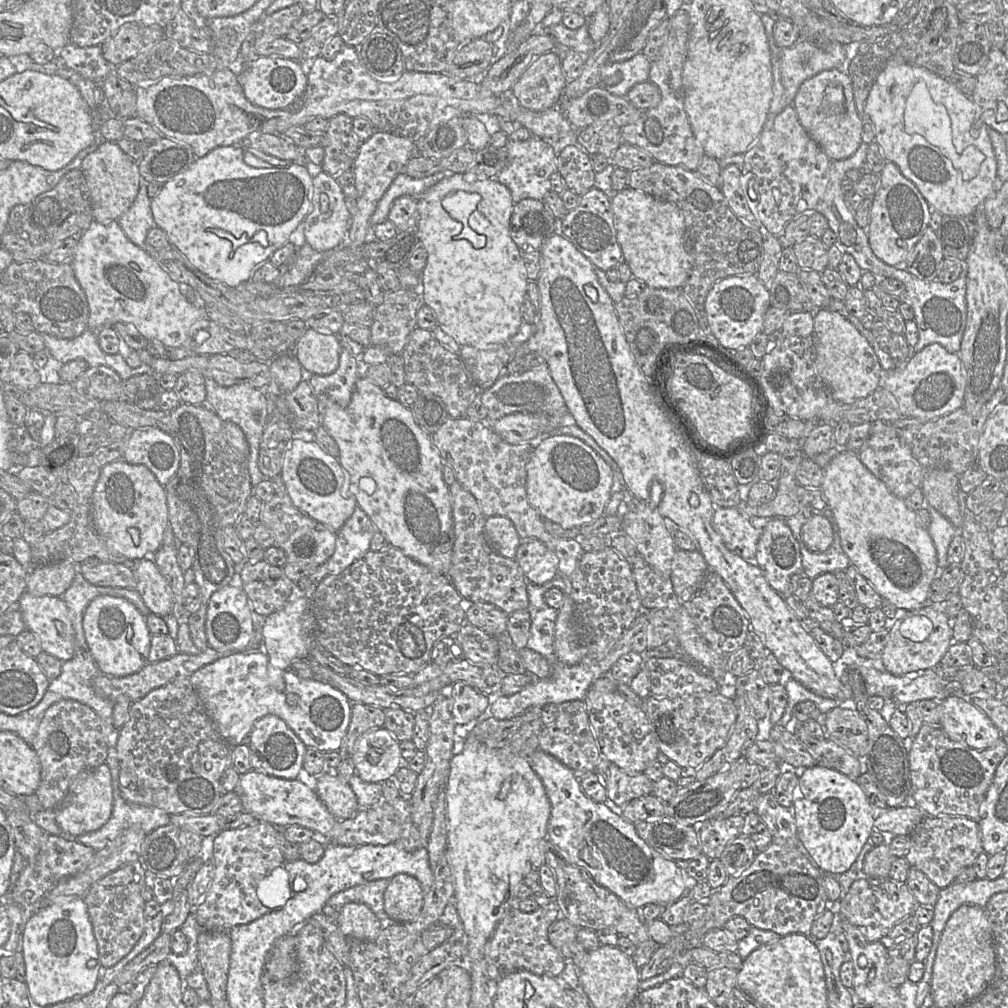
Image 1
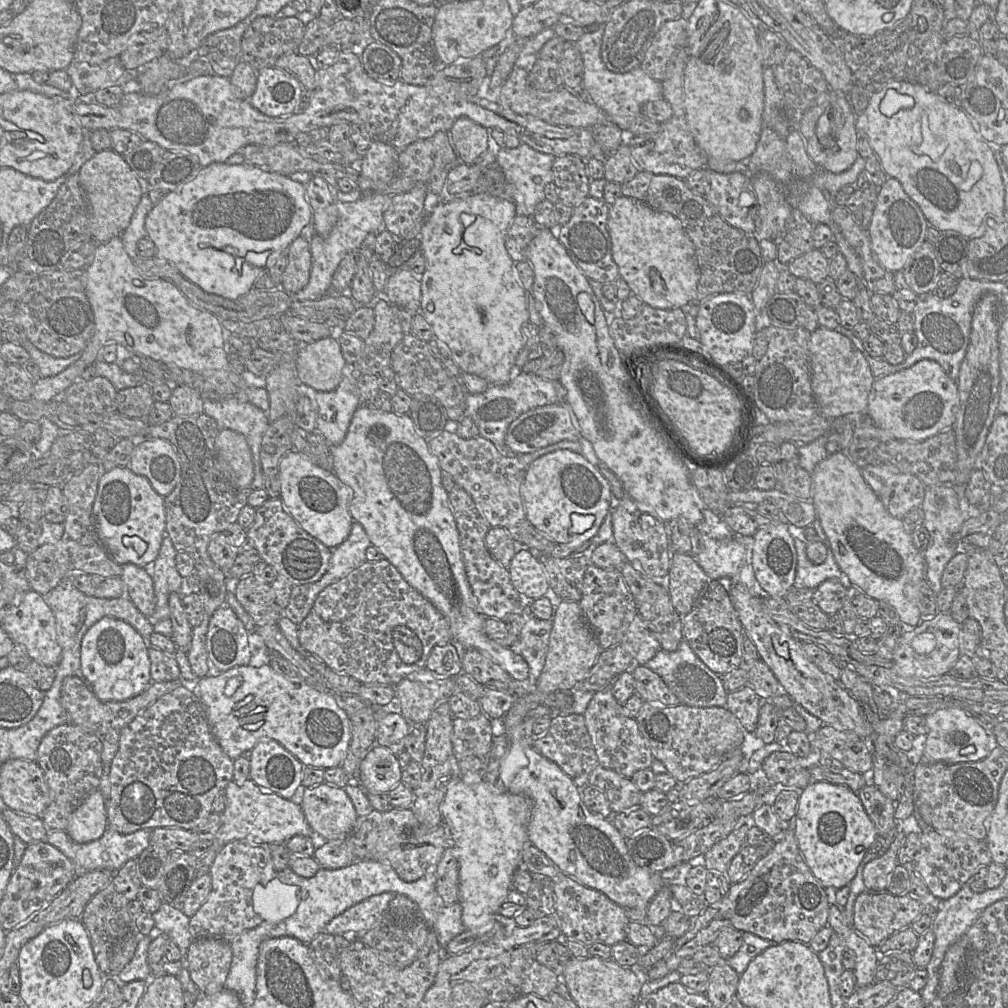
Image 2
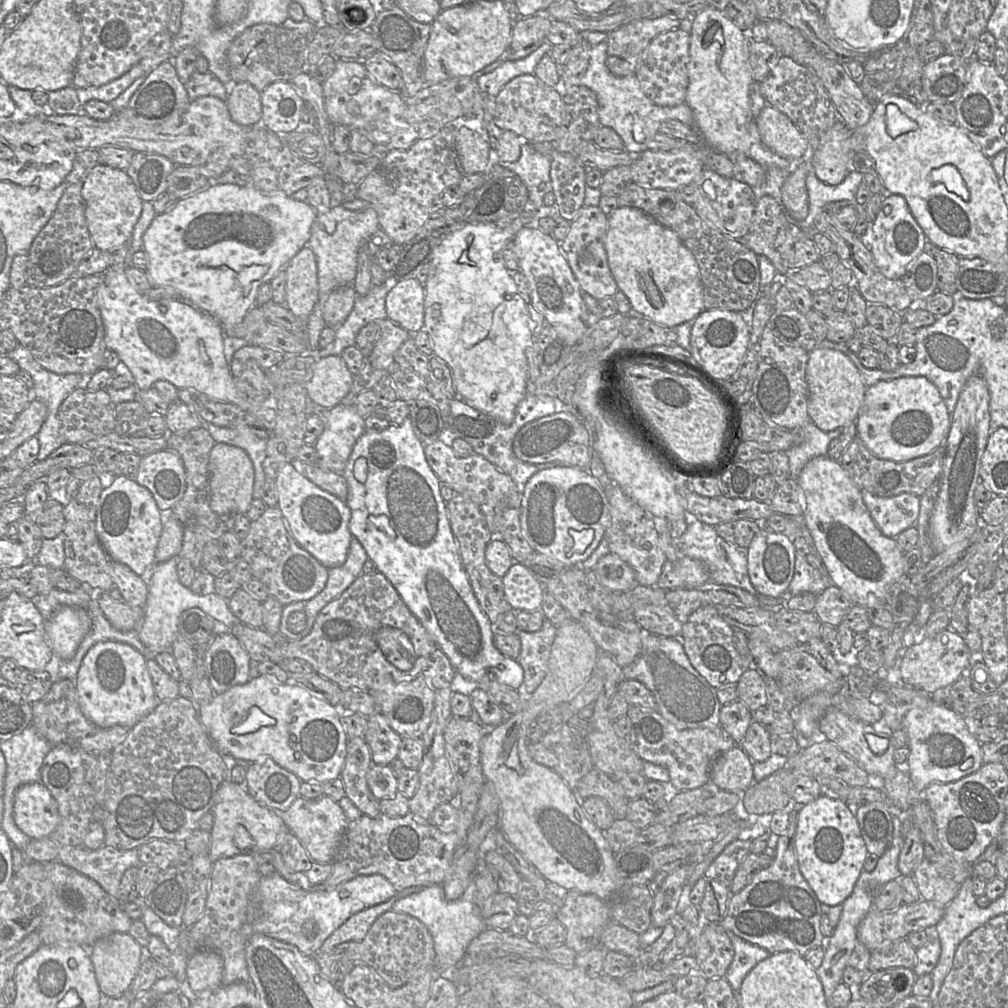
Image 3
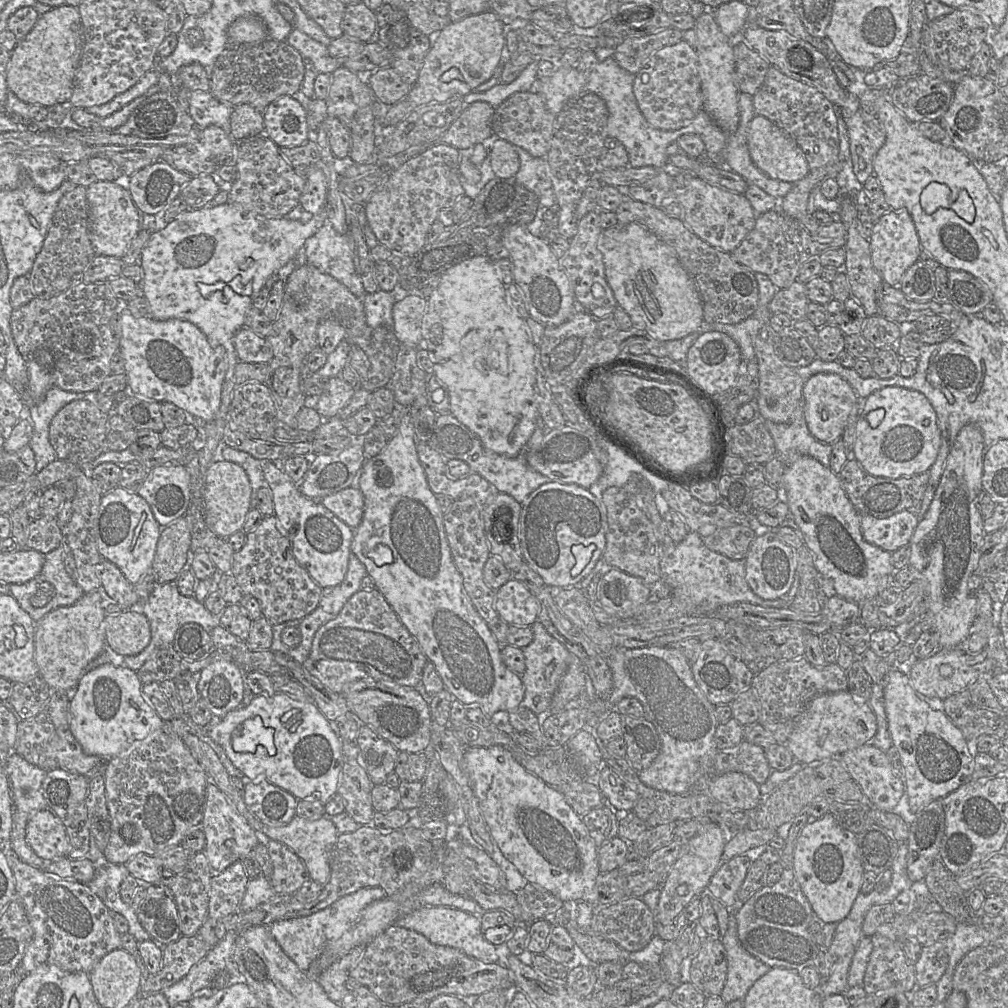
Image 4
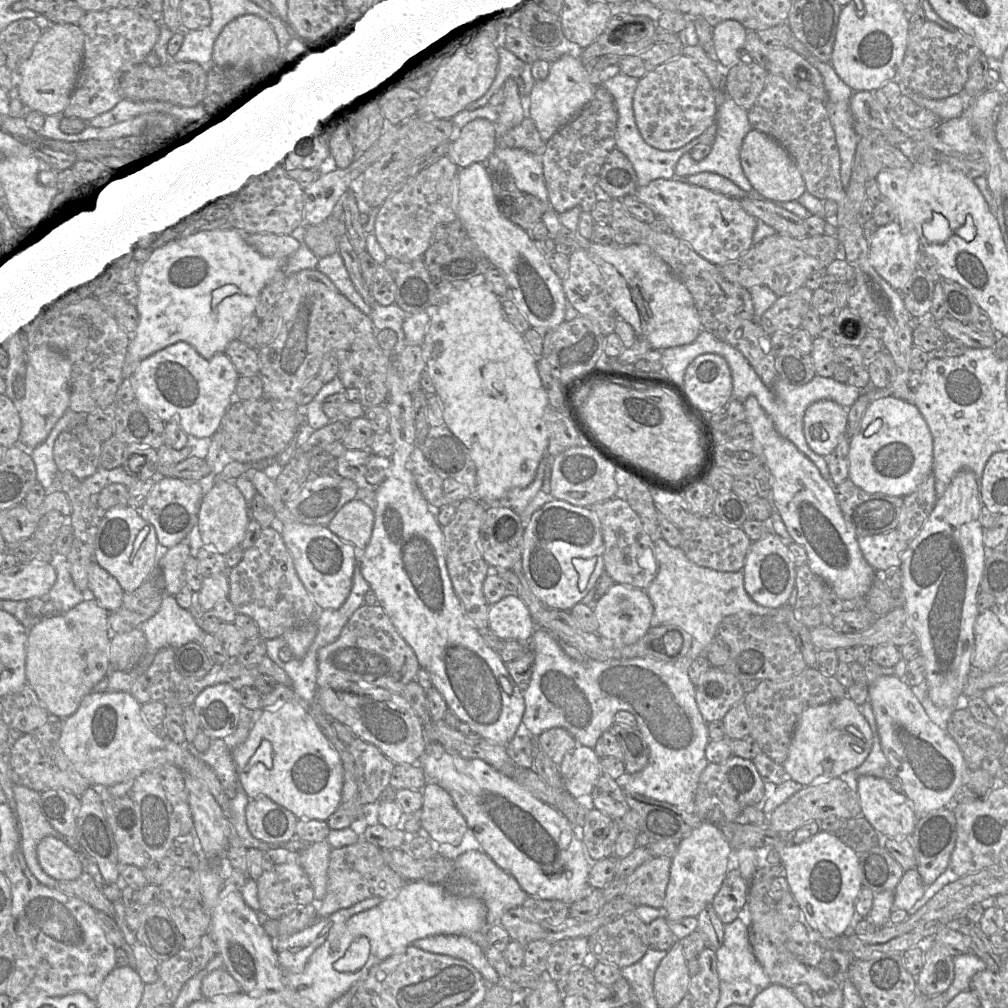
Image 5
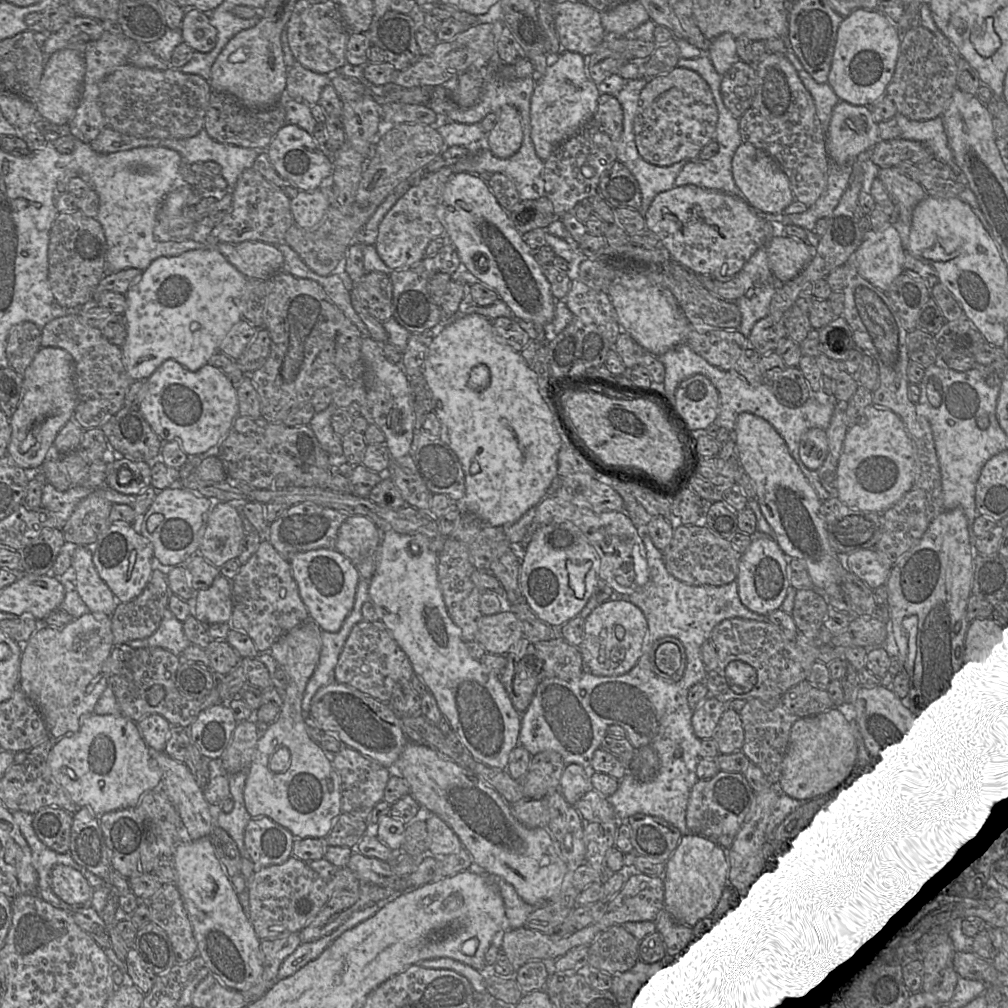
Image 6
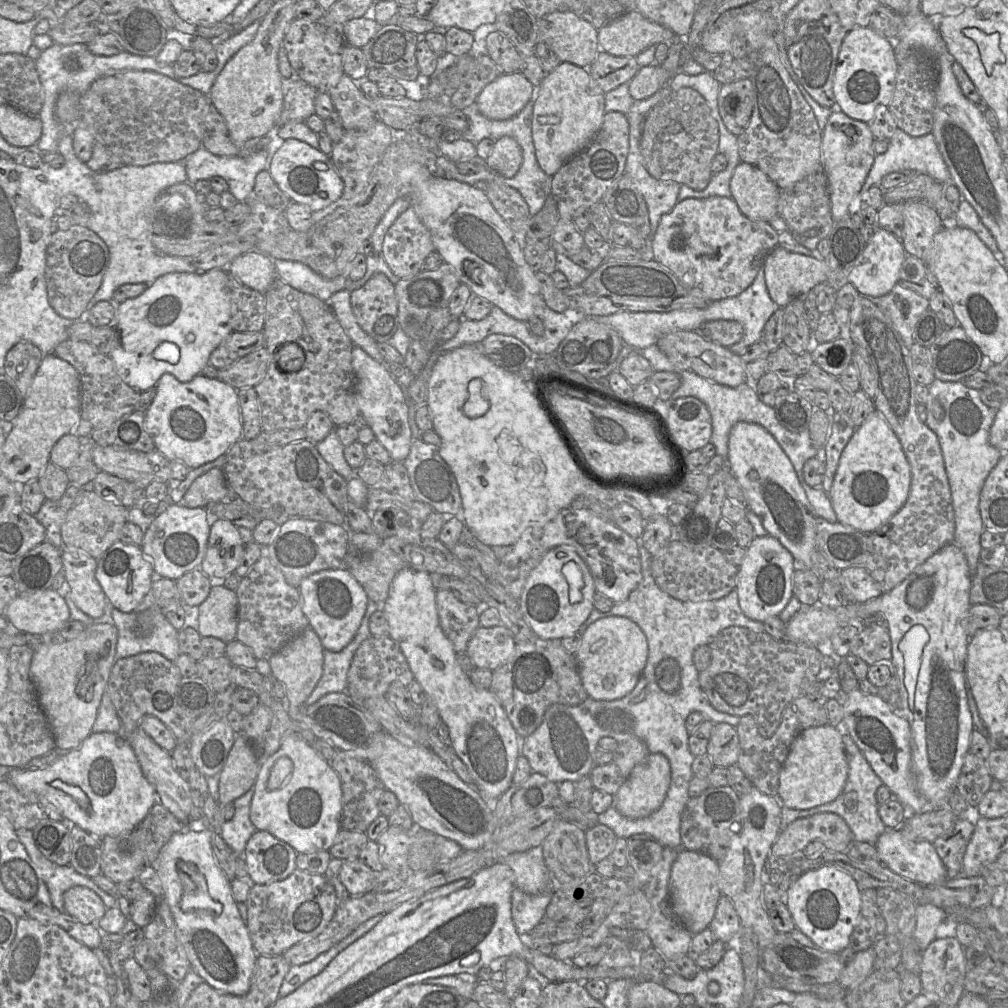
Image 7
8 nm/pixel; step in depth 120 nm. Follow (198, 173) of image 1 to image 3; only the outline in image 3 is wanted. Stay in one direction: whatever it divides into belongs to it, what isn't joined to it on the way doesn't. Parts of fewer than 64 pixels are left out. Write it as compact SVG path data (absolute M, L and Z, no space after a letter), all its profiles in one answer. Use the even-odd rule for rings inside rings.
M215 184L206 190L192 196L177 200L169 211L157 214L143 236L143 248L148 256L148 267L146 269L150 284L154 287L172 287L179 296L190 300L199 310L215 318L222 326L224 332L233 330L242 322L246 313L256 304L256 296L259 287L264 283L270 283L275 275L285 269L288 262L299 250L308 245L311 227L316 219L314 209L307 201L296 200L284 193L263 193L252 184Z

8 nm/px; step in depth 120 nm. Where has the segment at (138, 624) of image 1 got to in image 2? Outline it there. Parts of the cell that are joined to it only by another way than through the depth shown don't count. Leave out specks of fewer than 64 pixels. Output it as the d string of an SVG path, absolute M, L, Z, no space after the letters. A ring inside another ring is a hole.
M103 617L85 633L81 644L83 679L95 696L103 702L131 699L150 685L150 659L143 637L128 623L113 617Z

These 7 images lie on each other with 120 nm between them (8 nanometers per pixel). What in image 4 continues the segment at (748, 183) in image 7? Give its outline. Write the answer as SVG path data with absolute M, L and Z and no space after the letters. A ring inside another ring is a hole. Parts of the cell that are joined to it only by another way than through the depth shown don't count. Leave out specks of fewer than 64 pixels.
M755 114L748 125L748 147L757 168L773 179L794 184L809 173L807 160L795 139L764 116Z

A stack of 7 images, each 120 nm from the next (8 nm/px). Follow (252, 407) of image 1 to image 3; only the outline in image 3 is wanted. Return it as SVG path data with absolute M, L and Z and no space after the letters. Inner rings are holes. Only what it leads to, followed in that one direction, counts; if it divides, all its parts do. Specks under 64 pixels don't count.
M202 422L216 443L225 443L243 449L251 459L254 468L253 499L260 499L266 479L263 461L266 457L267 440L258 437L254 429L220 427L209 422Z

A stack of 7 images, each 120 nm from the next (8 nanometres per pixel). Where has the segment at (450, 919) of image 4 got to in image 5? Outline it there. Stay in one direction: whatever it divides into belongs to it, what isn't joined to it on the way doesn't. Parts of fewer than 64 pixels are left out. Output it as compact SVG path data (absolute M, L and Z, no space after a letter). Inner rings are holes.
M440 934L419 939L413 944L426 952L448 955L468 962L488 985L499 982L499 975L488 962L483 947L469 936Z

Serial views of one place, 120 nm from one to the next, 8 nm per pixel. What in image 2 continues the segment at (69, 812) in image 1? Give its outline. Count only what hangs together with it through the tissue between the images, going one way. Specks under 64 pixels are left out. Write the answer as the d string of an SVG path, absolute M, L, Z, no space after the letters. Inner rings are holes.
M96 789L73 811L66 833L77 843L89 843L101 838L107 827L105 800Z

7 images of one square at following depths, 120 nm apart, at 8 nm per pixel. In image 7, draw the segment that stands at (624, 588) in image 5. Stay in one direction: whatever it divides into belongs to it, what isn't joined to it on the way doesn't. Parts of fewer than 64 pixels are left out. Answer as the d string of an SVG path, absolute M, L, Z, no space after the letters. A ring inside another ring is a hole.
M605 614L587 628L575 658L587 695L596 700L616 700L636 686L647 662L648 641L631 619Z

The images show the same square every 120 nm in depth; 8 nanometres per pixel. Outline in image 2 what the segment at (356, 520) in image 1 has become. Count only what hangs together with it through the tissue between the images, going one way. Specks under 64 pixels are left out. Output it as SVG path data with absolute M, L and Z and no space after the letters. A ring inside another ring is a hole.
M354 521L347 539L332 549L326 573L320 580L309 585L306 595L308 614L318 594L324 588L346 577L366 561L366 549L370 545L371 542L363 526Z

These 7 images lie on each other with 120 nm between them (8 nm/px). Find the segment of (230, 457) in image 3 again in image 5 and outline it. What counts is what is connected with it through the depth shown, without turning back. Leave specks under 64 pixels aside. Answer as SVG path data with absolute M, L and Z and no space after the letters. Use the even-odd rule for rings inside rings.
M217 480L202 499L198 513L198 527L202 543L207 551L226 555L243 541L249 519L246 501L234 481Z

